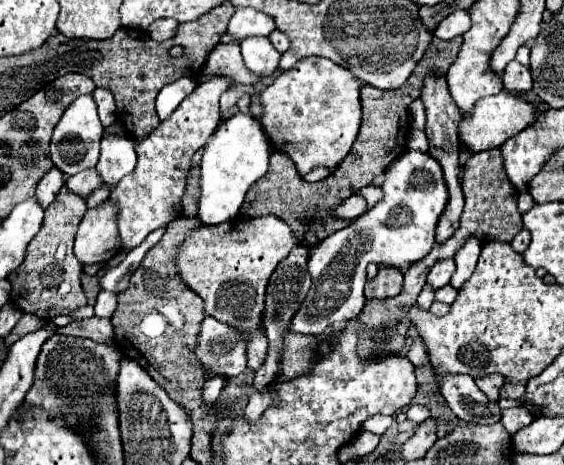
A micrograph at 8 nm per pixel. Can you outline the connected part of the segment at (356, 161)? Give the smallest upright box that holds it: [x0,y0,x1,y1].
[242,37,462,247]

